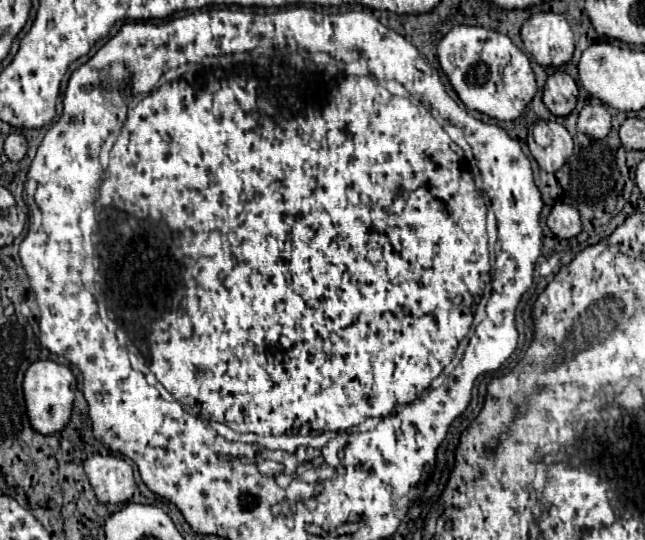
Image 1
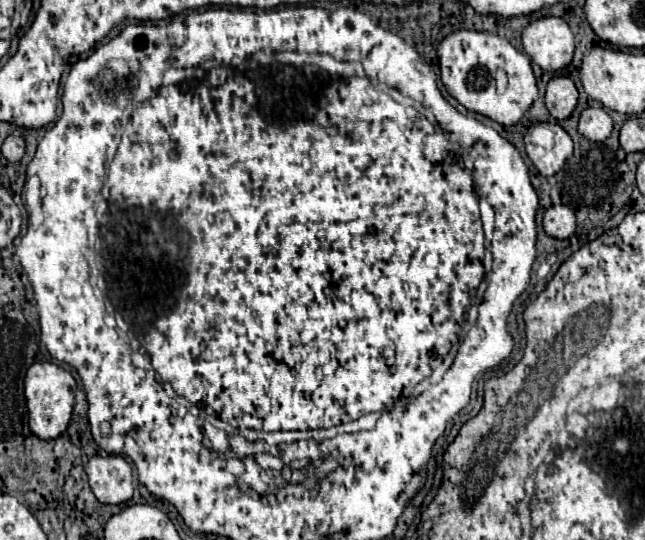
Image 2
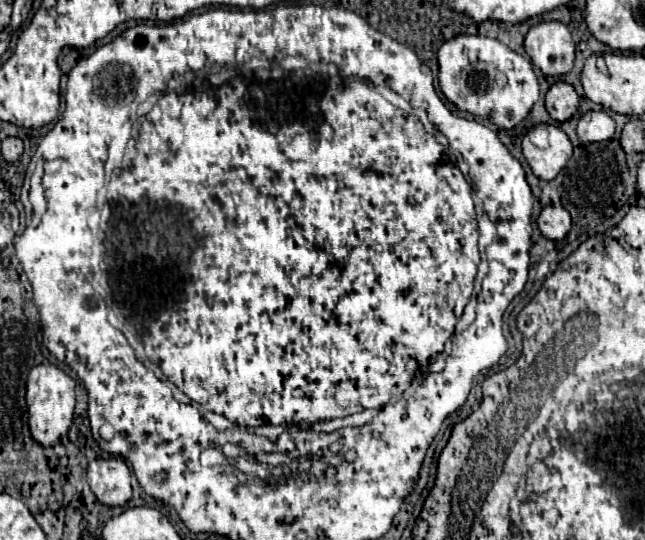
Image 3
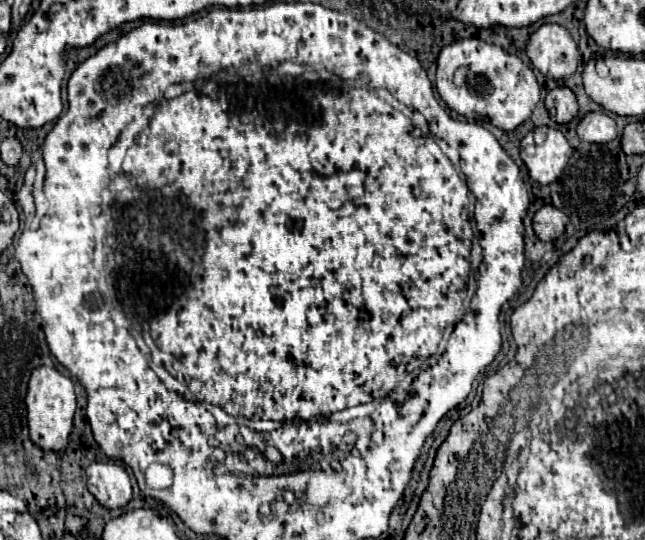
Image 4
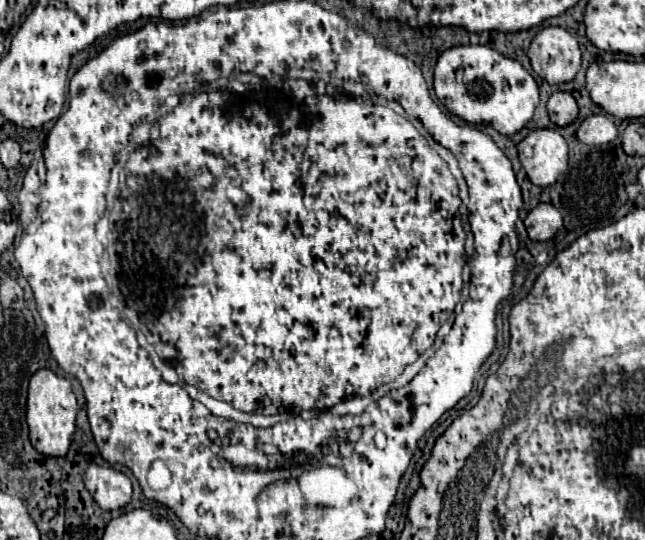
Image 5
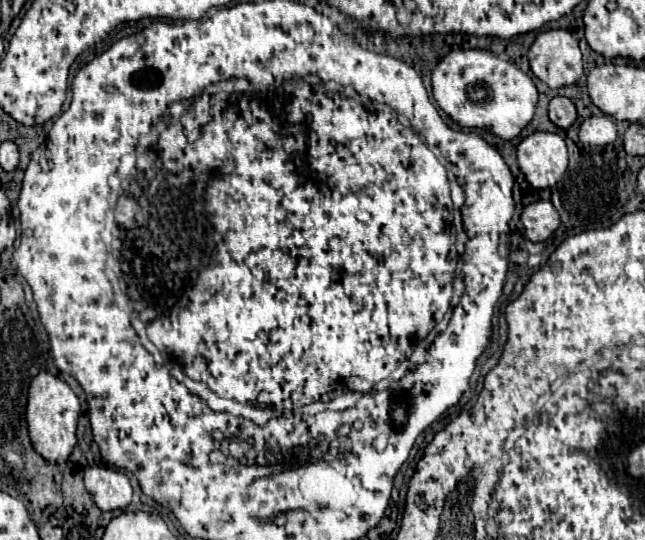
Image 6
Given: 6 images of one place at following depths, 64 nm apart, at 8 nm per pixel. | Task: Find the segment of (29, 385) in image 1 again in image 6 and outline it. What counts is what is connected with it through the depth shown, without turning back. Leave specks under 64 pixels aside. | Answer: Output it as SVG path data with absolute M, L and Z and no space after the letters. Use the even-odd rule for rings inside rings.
M40 372L32 382L28 390L28 406L26 406L26 422L28 432L34 450L48 462L60 464L66 462L76 446L76 424L80 414L80 402L78 396L72 392L72 388L52 376L50 372Z

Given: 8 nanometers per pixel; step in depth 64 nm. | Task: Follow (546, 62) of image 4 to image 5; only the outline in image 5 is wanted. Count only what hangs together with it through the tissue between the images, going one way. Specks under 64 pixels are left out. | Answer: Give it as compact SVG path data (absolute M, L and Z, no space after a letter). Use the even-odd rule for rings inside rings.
M548 26L536 34L528 48L528 58L534 72L554 86L574 80L582 66L576 38L558 26Z

